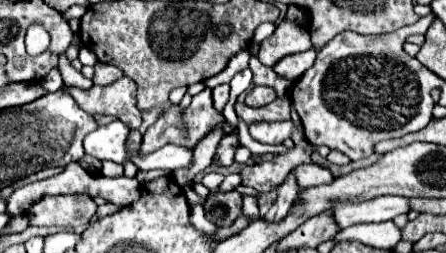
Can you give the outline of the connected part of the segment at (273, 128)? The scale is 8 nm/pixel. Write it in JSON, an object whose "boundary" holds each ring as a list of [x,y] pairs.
{"boundary":[[[292,119],[276,121],[276,123],[256,123],[256,125],[250,125],[250,135],[260,143],[278,145],[284,139],[288,139],[294,133],[294,129],[296,125]]]}

